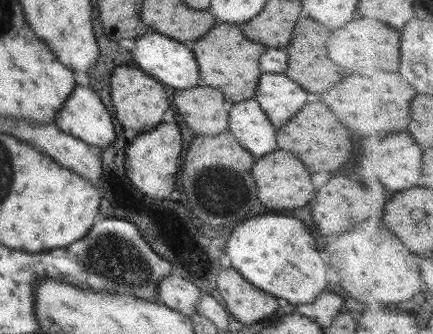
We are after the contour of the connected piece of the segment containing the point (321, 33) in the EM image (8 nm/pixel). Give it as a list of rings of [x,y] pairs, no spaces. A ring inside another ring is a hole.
[[[299,19],[293,27],[293,37],[291,37],[291,43],[287,47],[287,59],[289,61],[287,61],[285,75],[309,93],[319,93],[331,85],[337,85],[345,73],[339,65],[333,65],[327,59],[327,53],[325,53],[327,37],[329,37],[329,31],[321,25],[317,25],[315,21],[309,21],[309,19]]]

